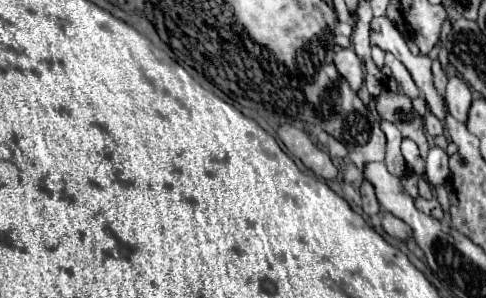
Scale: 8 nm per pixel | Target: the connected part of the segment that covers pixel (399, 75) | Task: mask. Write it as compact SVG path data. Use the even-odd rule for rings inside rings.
M386 53L386 65L392 69L392 77L398 81L402 93L408 95L410 99L416 99L416 97L420 95L420 91L418 91L418 87L414 85L408 69L406 69L394 55L390 55L390 53Z

